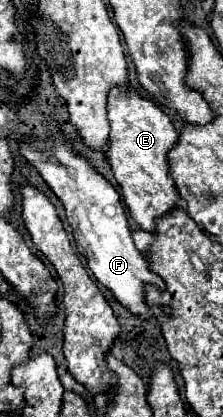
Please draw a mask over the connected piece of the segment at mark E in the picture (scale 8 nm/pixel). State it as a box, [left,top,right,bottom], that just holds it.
[105,85,181,231]

